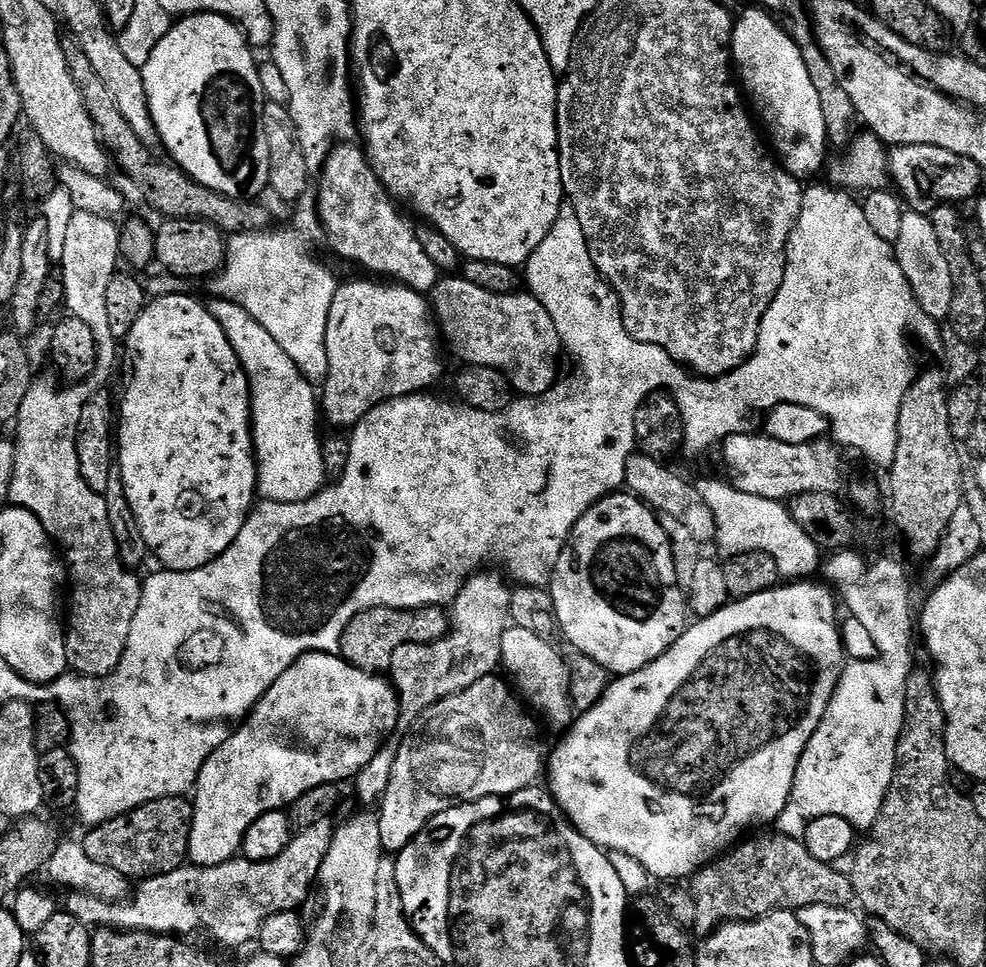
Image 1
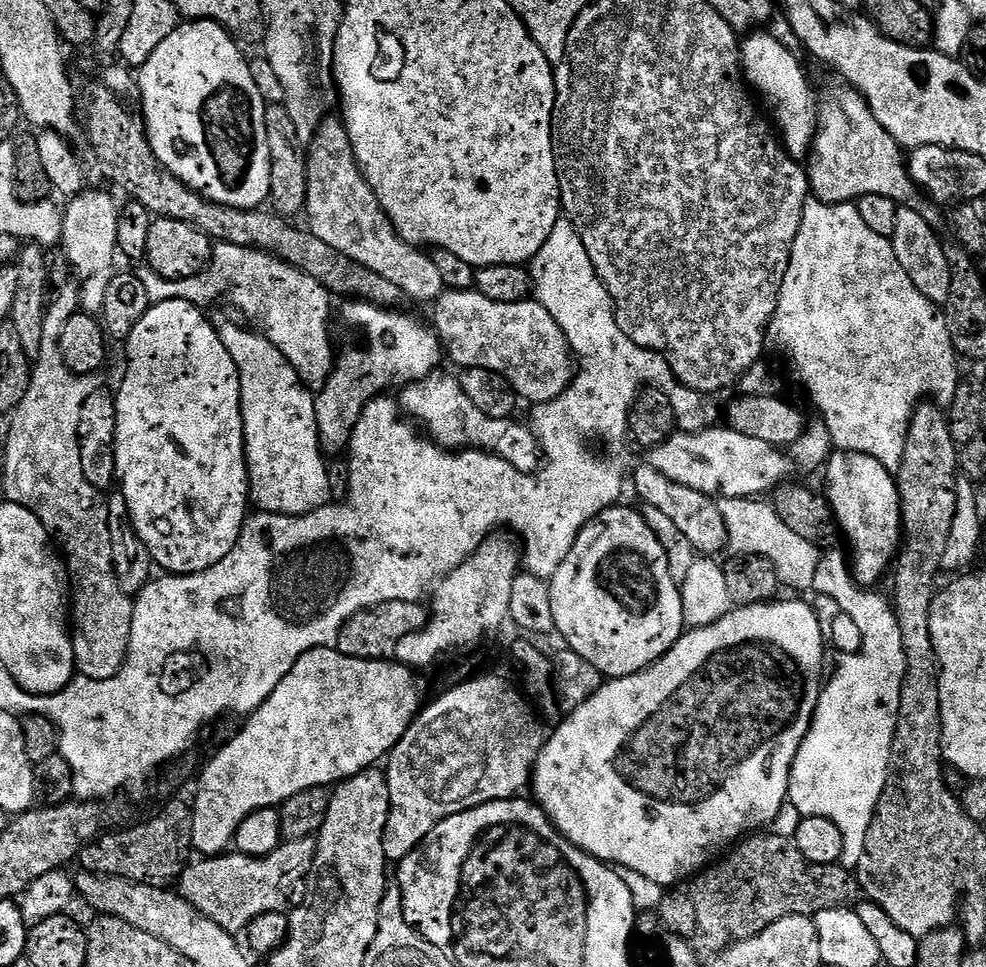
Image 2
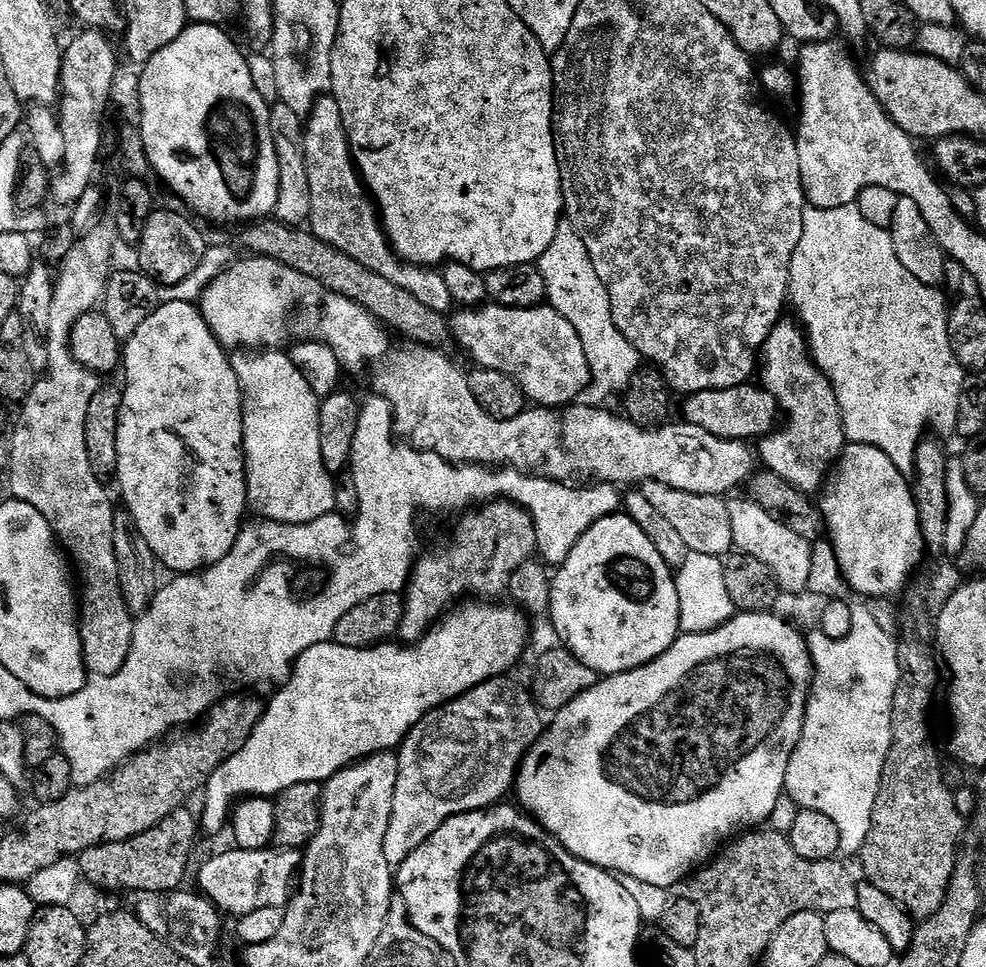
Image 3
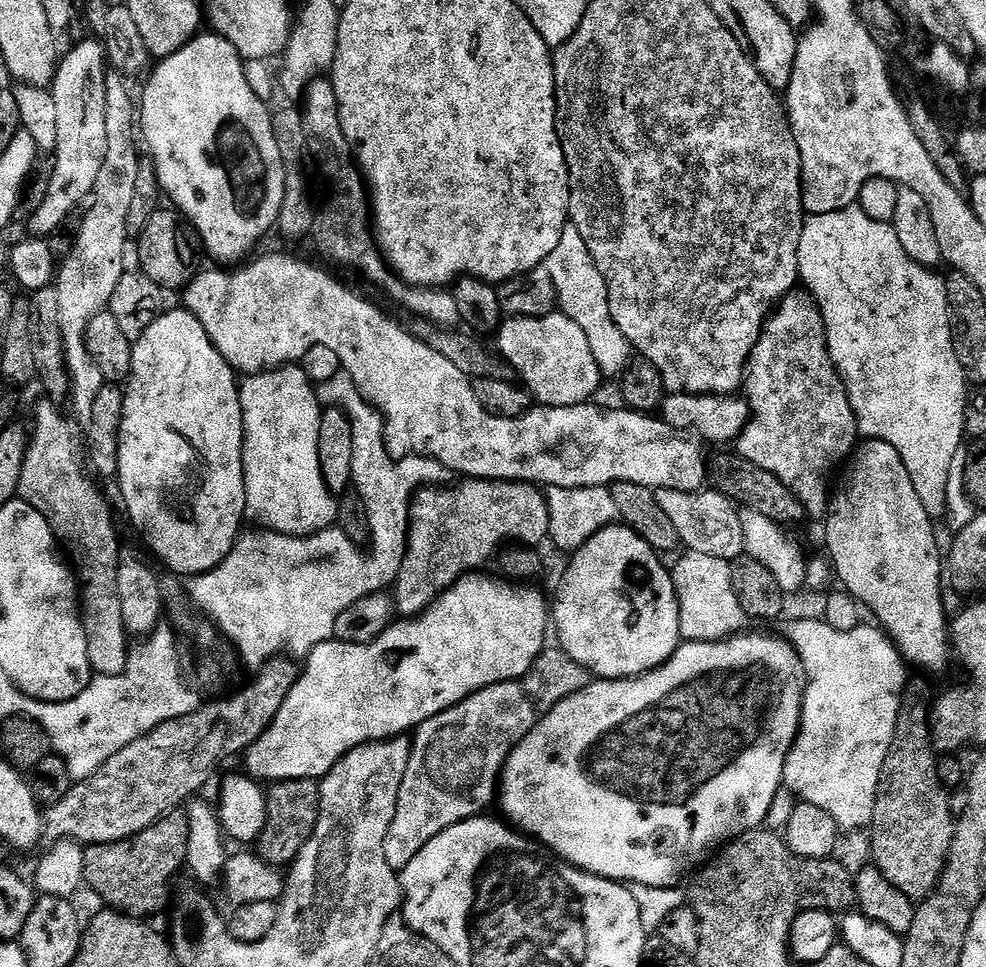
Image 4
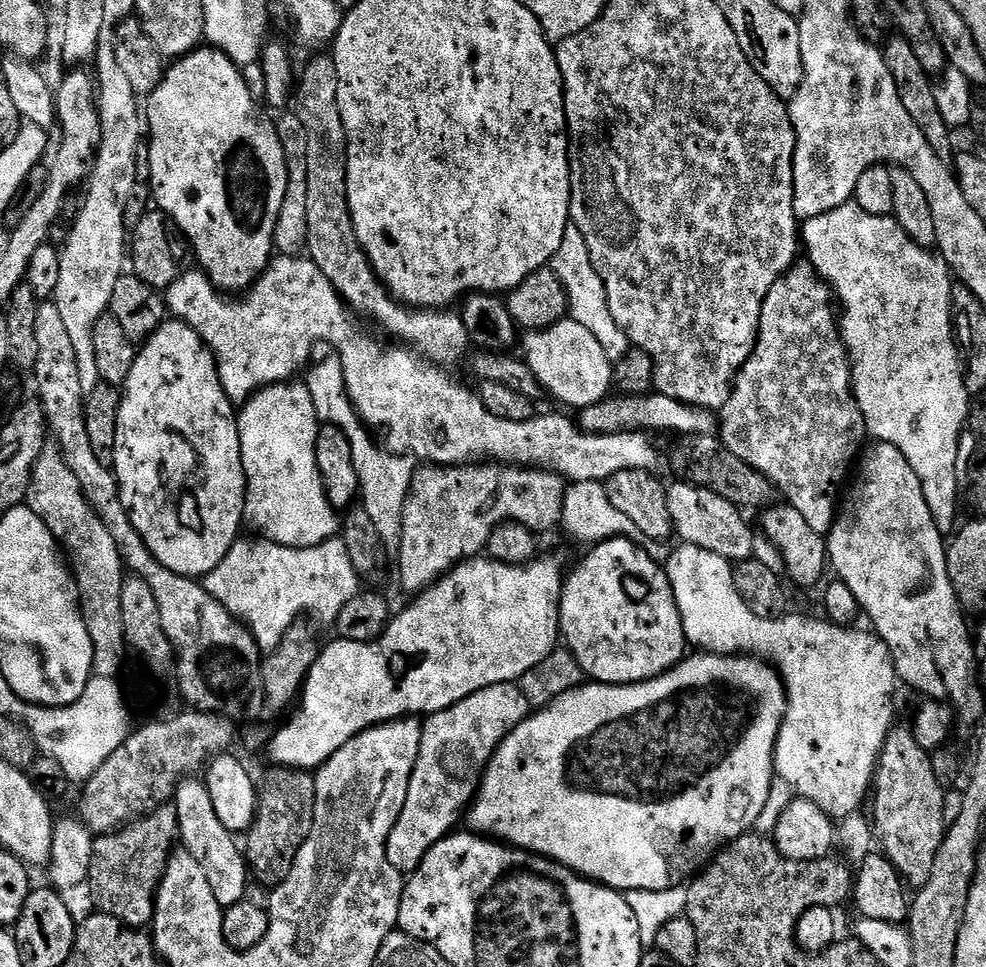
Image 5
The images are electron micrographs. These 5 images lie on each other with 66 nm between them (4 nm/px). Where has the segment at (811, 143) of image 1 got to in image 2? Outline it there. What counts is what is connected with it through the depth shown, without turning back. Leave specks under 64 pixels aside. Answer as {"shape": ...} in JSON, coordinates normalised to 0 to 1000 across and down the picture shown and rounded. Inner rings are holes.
{"shape":[[[767,31],[754,38],[751,48],[753,78],[764,92],[767,90],[775,98],[795,154],[805,164],[814,166],[820,160],[824,144],[828,141],[829,117],[826,115],[826,103],[824,108],[824,91],[819,88],[819,79],[810,60],[789,38],[775,32],[779,31]]]}

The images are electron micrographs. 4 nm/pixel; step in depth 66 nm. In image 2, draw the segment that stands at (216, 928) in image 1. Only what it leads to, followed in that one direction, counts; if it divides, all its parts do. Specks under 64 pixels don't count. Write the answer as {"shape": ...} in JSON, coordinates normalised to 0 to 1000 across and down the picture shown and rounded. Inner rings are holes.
{"shape":[[[317,866],[302,867],[301,869],[288,869],[283,877],[279,877],[269,885],[246,885],[244,881],[236,880],[235,885],[224,883],[214,887],[203,887],[192,892],[183,903],[181,921],[187,930],[193,932],[200,941],[209,945],[209,949],[217,949],[225,962],[236,966],[243,966],[251,961],[258,949],[275,943],[288,943],[301,934],[300,921],[313,909],[320,882],[320,869]]]}

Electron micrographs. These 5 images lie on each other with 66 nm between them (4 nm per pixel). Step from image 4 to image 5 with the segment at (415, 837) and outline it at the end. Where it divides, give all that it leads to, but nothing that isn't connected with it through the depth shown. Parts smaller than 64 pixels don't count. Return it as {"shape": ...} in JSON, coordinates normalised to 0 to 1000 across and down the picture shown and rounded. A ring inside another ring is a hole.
{"shape":[[[498,707],[452,734],[437,737],[429,746],[428,771],[420,800],[416,800],[412,834],[408,834],[408,842],[404,842],[404,850],[400,850],[391,871],[391,887],[400,900],[407,904],[421,902],[432,882],[466,853],[462,851],[483,825],[499,781],[537,739],[535,727],[526,709]]]}

